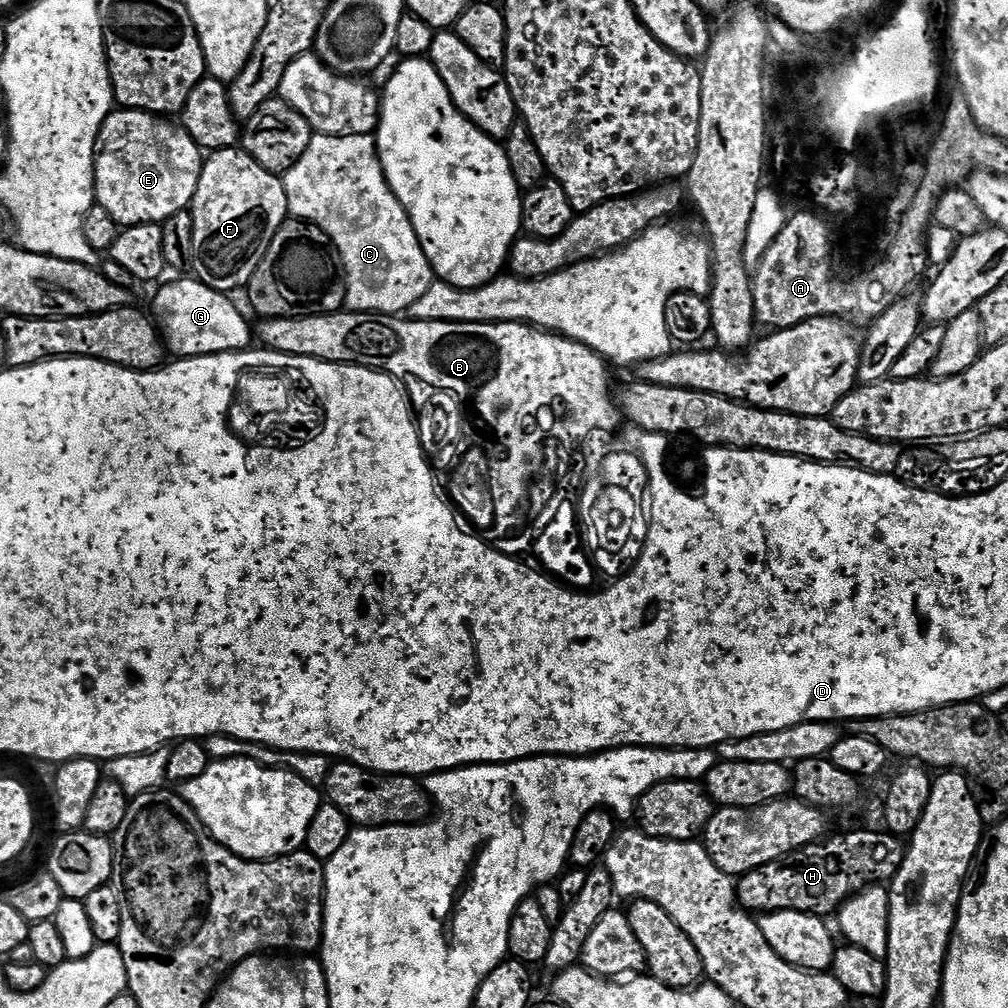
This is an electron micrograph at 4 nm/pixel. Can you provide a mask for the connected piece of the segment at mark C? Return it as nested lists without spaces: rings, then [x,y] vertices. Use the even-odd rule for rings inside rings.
[[[313,135],[310,146],[306,150],[306,154],[302,154],[302,158],[298,158],[298,162],[294,162],[294,166],[288,172],[283,173],[284,189],[286,190],[286,198],[288,199],[289,213],[295,219],[307,220],[310,224],[316,224],[327,234],[329,240],[334,242],[334,246],[340,255],[340,262],[344,266],[344,273],[348,279],[348,289],[346,290],[345,305],[354,312],[383,312],[385,314],[404,314],[407,313],[410,306],[414,306],[414,302],[418,302],[418,298],[422,298],[422,294],[426,294],[426,290],[430,290],[430,286],[434,283],[434,273],[430,262],[426,258],[426,254],[422,250],[422,246],[418,242],[418,234],[414,234],[414,226],[410,222],[410,218],[406,214],[406,210],[402,206],[402,202],[398,202],[398,198],[394,194],[394,190],[390,188],[386,182],[386,174],[382,170],[382,162],[380,155],[376,149],[375,135],[370,136],[321,136]]]

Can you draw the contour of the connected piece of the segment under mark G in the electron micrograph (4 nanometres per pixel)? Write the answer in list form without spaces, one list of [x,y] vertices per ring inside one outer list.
[[[189,278],[189,280],[176,280],[173,284],[161,283],[156,292],[155,319],[162,329],[162,335],[167,351],[180,358],[189,356],[215,356],[217,352],[239,352],[247,349],[251,340],[254,340],[254,332],[248,329],[248,320],[236,309],[231,295],[214,290],[206,286],[200,280]]]

